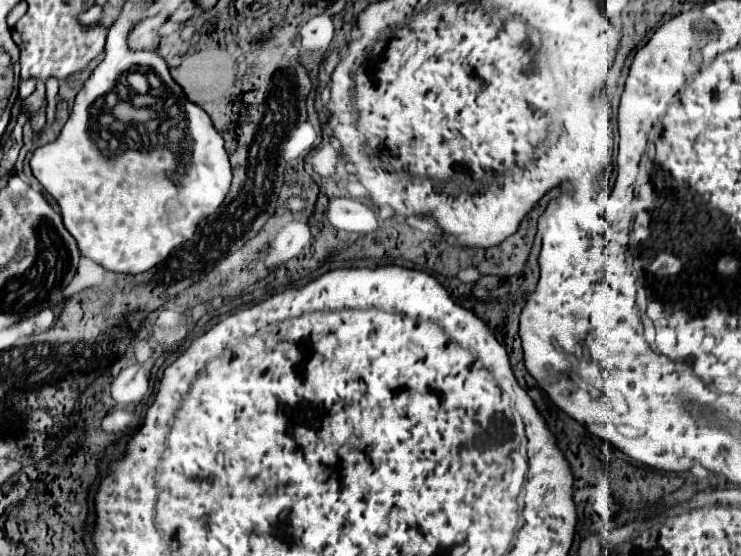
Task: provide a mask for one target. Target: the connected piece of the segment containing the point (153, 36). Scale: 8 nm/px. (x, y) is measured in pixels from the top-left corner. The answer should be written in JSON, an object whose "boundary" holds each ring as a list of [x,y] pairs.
{"boundary":[[[159,13],[155,17],[147,17],[143,19],[141,23],[137,23],[131,33],[129,33],[129,49],[131,51],[139,51],[139,49],[145,49],[145,47],[151,47],[155,41],[159,41],[159,35],[157,35],[157,29],[159,25],[163,25],[169,18],[168,13]]]}

